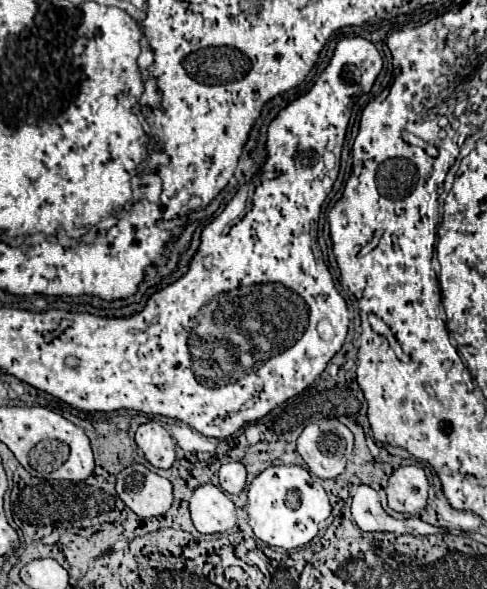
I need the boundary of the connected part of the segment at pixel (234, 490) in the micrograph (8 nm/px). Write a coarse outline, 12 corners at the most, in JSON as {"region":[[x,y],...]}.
{"region":[[241,462],[223,464],[221,488],[239,494],[245,488],[247,472]]}

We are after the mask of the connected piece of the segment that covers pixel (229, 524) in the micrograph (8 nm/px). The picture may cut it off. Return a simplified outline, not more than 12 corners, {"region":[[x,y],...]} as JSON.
{"region":[[213,484],[195,488],[188,508],[201,534],[235,526],[233,502]]}

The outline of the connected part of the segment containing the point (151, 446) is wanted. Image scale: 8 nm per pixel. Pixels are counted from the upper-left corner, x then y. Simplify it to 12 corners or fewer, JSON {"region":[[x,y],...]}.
{"region":[[157,422],[141,424],[135,442],[155,468],[171,468],[175,440]]}

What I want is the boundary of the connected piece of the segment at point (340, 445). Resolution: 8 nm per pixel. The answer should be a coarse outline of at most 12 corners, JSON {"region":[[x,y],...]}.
{"region":[[335,418],[303,428],[297,452],[317,478],[337,478],[353,450]]}

